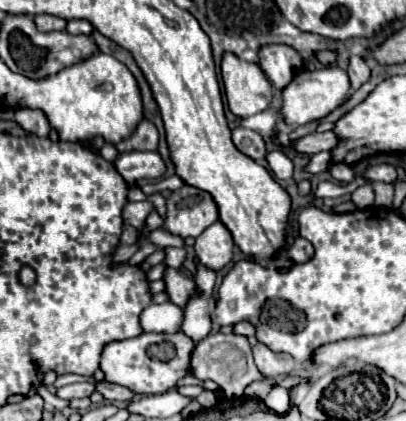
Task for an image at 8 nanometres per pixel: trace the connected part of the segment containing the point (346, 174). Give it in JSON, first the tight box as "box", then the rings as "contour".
{"box":[329,164,353,182],"contour":[[[333,164],[329,172],[337,182],[351,182],[353,180],[353,170],[345,164]]]}

